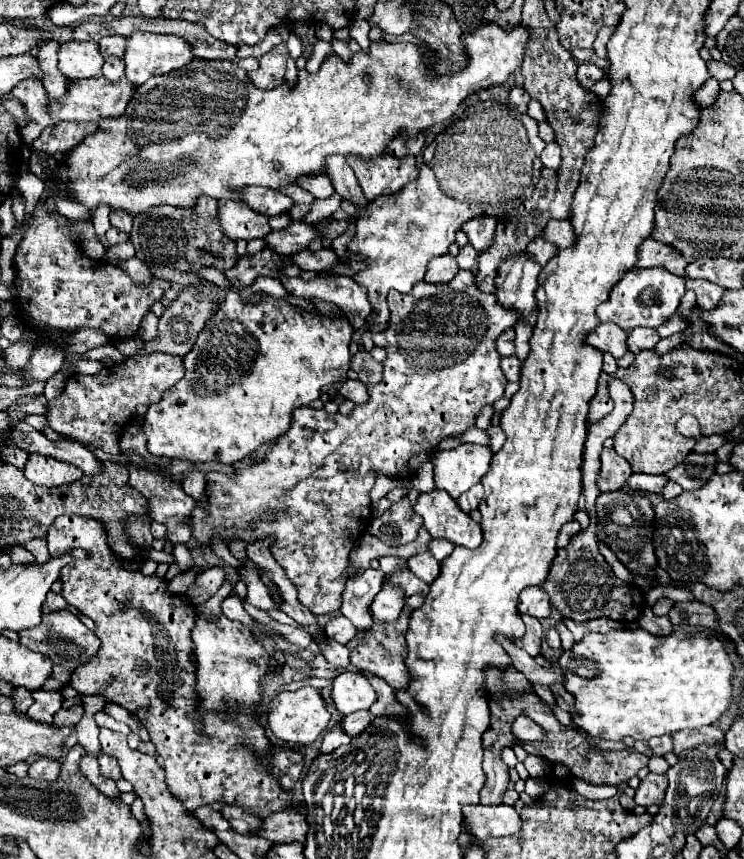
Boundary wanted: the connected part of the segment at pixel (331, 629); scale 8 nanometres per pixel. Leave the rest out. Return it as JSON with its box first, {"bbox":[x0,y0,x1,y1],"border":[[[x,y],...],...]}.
{"bbox":[324,616,358,644],"border":[[[334,616],[332,620],[328,620],[324,630],[330,640],[336,640],[340,644],[348,644],[350,640],[354,640],[354,636],[358,632],[358,628],[344,616]]]}

